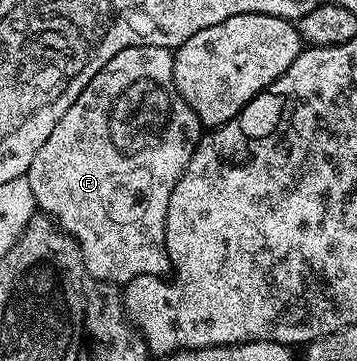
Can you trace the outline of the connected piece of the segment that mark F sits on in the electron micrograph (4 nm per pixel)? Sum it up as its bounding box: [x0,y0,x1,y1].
[24,46,204,284]

